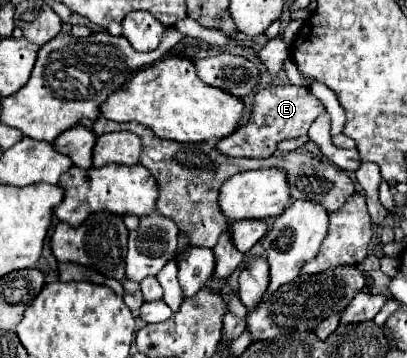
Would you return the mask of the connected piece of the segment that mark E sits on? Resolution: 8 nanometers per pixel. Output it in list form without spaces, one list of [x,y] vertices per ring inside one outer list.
[[[269,86],[255,94],[253,116],[247,124],[243,124],[237,132],[217,142],[217,150],[223,156],[237,158],[269,158],[275,154],[277,144],[285,138],[301,138],[307,136],[309,124],[325,112],[323,102],[311,92],[307,86]]]

